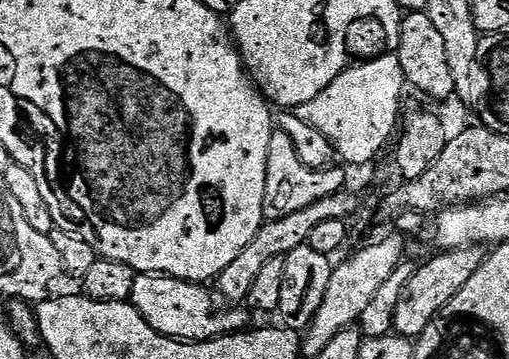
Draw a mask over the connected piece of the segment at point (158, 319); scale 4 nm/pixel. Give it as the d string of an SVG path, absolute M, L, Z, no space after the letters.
M138 273L131 302L135 309L139 309L143 321L151 325L151 329L172 339L180 339L182 343L202 343L208 339L216 339L219 335L232 335L246 330L250 326L250 312L237 305L216 307L213 304L214 292L209 292L209 289L199 283L189 283L186 279Z

